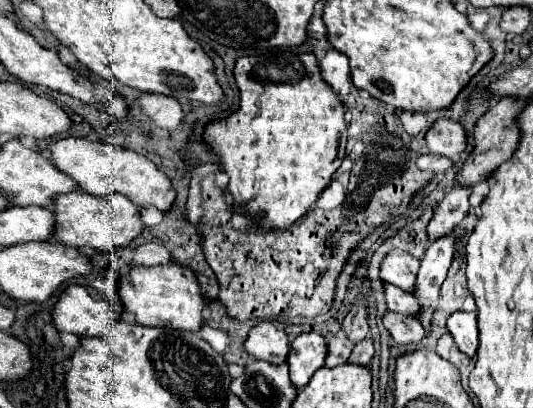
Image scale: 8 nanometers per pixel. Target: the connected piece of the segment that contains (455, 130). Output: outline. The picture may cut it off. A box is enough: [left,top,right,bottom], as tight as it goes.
[425,118,467,158]

